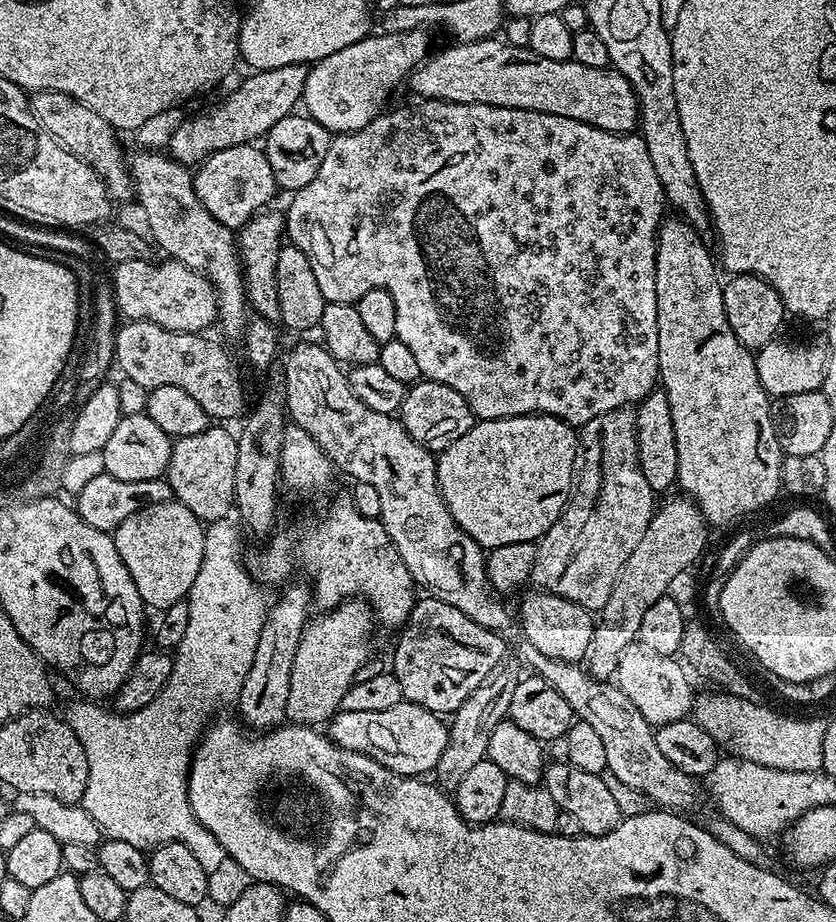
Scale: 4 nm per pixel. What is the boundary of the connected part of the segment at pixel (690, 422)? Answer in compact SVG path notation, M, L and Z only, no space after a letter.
M683 218L665 219L664 223L660 225L660 233L656 239L656 293L658 294L658 366L660 367L659 383L662 385L662 391L666 394L666 398L670 402L670 418L674 418L674 438L678 442L678 474L676 479L678 481L678 488L681 488L681 493L687 494L694 501L697 508L699 508L701 514L703 514L705 521L709 525L715 526L715 524L732 524L735 520L740 520L743 516L748 516L751 512L756 512L759 508L764 508L776 495L781 495L782 489L780 487L780 471L782 470L782 462L784 456L780 450L780 437L778 435L777 425L772 424L772 412L768 409L768 402L770 402L770 396L764 391L762 382L759 381L758 370L756 369L756 357L753 349L747 348L746 345L734 334L734 330L730 330L730 322L726 318L726 310L724 309L724 289L722 287L722 276L716 273L717 261L714 259L714 252L704 245L705 237L701 233L697 232L695 228L692 228L686 223Z

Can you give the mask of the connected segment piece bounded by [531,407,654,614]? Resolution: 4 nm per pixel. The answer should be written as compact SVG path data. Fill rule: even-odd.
M631 407L590 418L579 429L578 444L583 451L600 452L601 464L579 465L568 505L536 544L531 583L596 614L606 606L626 558L650 526L654 493L638 462L636 414Z

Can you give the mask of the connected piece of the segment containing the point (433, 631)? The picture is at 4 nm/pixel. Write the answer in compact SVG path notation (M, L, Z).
M420 598L412 605L412 613L404 627L399 629L400 641L392 652L392 664L390 670L398 678L402 685L404 699L412 704L422 706L426 710L437 714L451 714L486 682L486 678L505 659L504 640L505 637L499 632L491 632L478 622L466 618L462 610L454 610L454 606L446 606L446 602L435 598Z

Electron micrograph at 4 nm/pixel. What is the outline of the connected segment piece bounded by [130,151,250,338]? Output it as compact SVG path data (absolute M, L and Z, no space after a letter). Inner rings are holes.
M140 152L130 160L134 196L137 201L140 199L140 208L148 219L151 239L165 257L204 273L218 298L218 328L228 336L243 337L250 323L250 307L237 233L222 226L222 222L202 206L194 190L189 165L180 164L171 155L161 152Z

